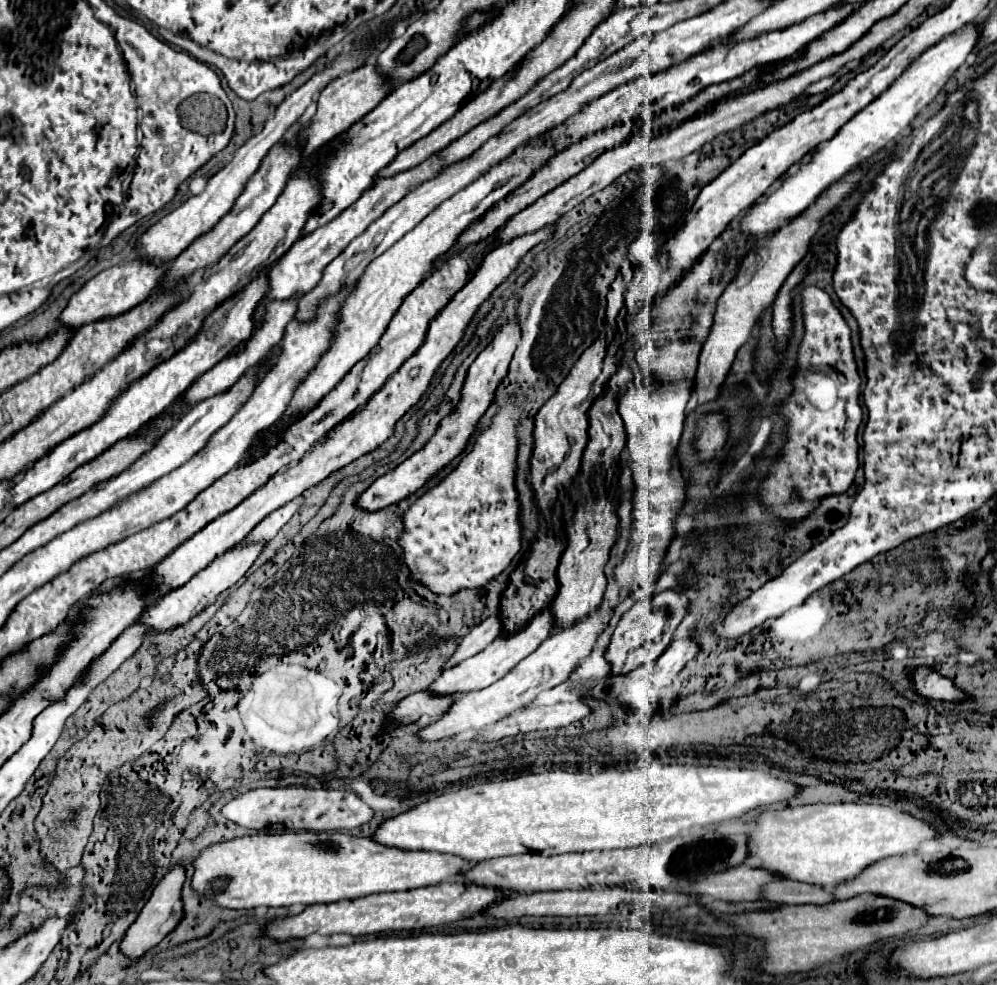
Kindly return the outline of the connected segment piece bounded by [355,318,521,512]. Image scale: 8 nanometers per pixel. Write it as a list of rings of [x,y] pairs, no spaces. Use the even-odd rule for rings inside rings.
[[[509,318],[507,322],[503,322],[495,332],[493,332],[493,340],[487,344],[487,348],[475,358],[475,362],[469,366],[467,372],[467,380],[463,384],[463,398],[457,406],[457,410],[445,418],[439,426],[439,430],[433,434],[433,438],[425,444],[425,448],[421,448],[419,452],[415,452],[411,458],[407,458],[403,464],[399,464],[395,470],[379,476],[363,494],[359,494],[359,498],[355,500],[355,506],[359,506],[361,510],[381,510],[393,502],[399,502],[403,498],[407,498],[409,494],[413,494],[415,490],[419,490],[435,472],[439,472],[443,466],[447,466],[467,444],[469,436],[475,430],[477,420],[483,416],[483,412],[487,410],[489,402],[493,400],[493,392],[497,388],[497,384],[501,382],[501,378],[507,372],[507,366],[511,362],[513,352],[517,350],[521,338],[521,330],[519,330],[519,320],[517,318]]]

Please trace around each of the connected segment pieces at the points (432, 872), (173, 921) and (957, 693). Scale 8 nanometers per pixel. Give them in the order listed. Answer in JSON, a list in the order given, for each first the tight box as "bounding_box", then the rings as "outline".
[{"bounding_box":[193,832,475,908],"outline":[[[285,832],[285,834],[257,834],[257,836],[243,836],[223,844],[209,846],[203,850],[195,862],[193,874],[193,888],[207,892],[209,882],[217,876],[227,876],[227,888],[213,896],[213,900],[225,908],[289,908],[289,906],[313,906],[313,904],[327,904],[339,900],[355,900],[369,894],[379,892],[399,892],[399,890],[413,890],[423,886],[435,886],[439,882],[449,882],[459,874],[467,872],[475,862],[459,858],[455,854],[439,854],[439,852],[425,852],[425,850],[399,850],[377,844],[373,838],[351,836],[343,832]]]},{"bounding_box":[119,864,185,964],"outline":[[[175,864],[163,876],[163,880],[155,886],[149,902],[145,904],[145,908],[139,914],[139,918],[133,922],[133,926],[127,930],[125,938],[119,944],[121,954],[127,958],[129,964],[135,964],[143,954],[147,954],[149,950],[153,950],[179,924],[179,920],[183,916],[183,904],[181,904],[181,888],[183,888],[183,882],[185,882],[185,868],[181,864]]]},{"bounding_box":[913,668,965,700],"outline":[[[917,668],[913,672],[913,688],[925,696],[925,698],[937,698],[937,700],[963,700],[965,694],[953,686],[947,678],[939,676],[931,668]]]}]

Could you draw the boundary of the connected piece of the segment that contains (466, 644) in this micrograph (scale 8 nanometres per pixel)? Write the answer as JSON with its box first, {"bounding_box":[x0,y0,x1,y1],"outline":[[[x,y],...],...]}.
{"bounding_box":[443,616,499,670],"outline":[[[491,616],[487,618],[487,622],[481,622],[479,626],[475,626],[475,630],[471,630],[471,634],[467,634],[467,638],[463,638],[457,644],[455,654],[443,664],[443,670],[449,670],[457,664],[461,664],[463,660],[479,654],[481,650],[485,650],[495,638],[499,636],[499,618]]]}

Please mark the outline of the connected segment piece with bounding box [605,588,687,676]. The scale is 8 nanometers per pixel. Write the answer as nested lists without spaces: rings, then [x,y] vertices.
[[[671,588],[671,590],[661,592],[659,598],[653,598],[649,602],[639,602],[629,612],[625,612],[605,650],[605,660],[611,664],[611,674],[623,676],[647,662],[655,662],[659,658],[659,654],[663,654],[663,650],[667,648],[673,630],[683,620],[685,604],[687,604],[687,600],[681,594],[681,590]]]

